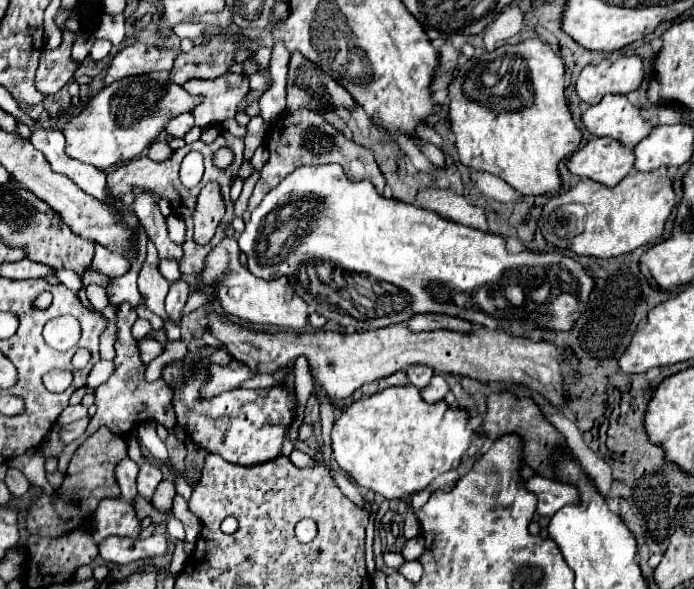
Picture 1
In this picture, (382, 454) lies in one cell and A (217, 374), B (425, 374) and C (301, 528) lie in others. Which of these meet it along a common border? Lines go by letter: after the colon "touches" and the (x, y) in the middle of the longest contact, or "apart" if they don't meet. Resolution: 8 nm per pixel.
A: apart
B: touches (414, 386)
C: apart

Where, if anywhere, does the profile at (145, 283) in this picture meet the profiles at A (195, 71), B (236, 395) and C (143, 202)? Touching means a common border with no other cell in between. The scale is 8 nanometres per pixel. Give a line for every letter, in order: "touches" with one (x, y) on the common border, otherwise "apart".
A: apart
B: apart
C: touches (155, 246)

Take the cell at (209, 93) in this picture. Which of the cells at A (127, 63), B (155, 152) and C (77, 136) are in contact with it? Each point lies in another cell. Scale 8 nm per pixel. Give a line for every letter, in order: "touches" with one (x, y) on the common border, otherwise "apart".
A: apart
B: apart
C: touches (193, 95)

